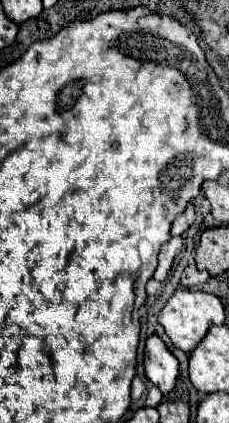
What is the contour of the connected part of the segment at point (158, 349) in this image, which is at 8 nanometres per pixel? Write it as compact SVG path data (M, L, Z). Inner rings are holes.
M151 335L145 343L145 375L147 379L157 385L163 393L169 393L175 387L179 375L179 361L177 357L165 347L159 335Z

